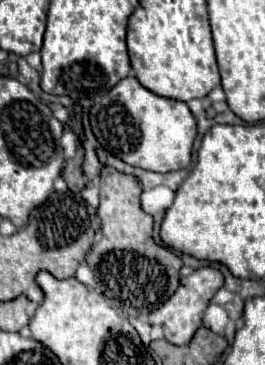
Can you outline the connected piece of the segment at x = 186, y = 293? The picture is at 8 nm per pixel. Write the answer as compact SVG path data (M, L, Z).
M203 267L193 271L189 277L181 279L179 291L175 291L175 295L171 299L167 299L167 303L163 303L163 307L155 309L149 315L149 323L151 325L159 325L163 327L165 339L173 345L187 345L191 341L191 337L195 335L195 331L201 327L203 321L203 313L211 301L211 297L223 287L223 273L219 269L213 267Z

